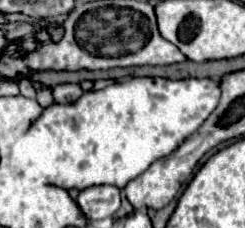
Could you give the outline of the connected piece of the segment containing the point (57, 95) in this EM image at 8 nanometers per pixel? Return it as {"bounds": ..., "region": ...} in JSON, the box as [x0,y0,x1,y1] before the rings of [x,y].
{"bounds":[51,85,83,103],"region":[[[55,85],[51,91],[53,91],[55,103],[73,103],[83,93],[79,85]]]}

